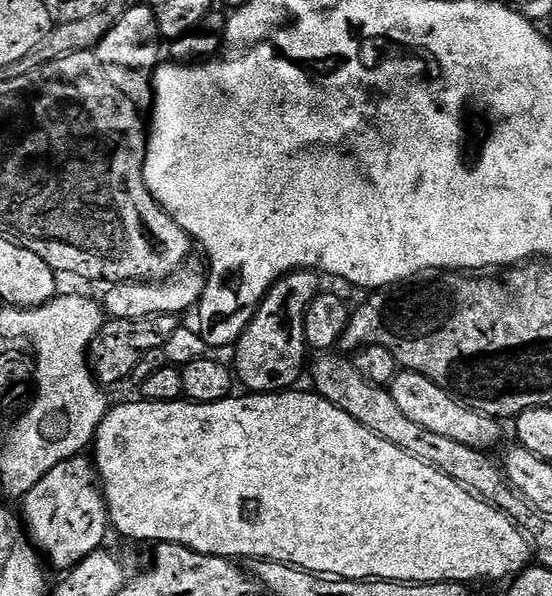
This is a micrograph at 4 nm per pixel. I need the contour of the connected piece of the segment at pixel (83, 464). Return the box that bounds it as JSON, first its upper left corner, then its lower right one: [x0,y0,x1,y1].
[21,457,109,573]

